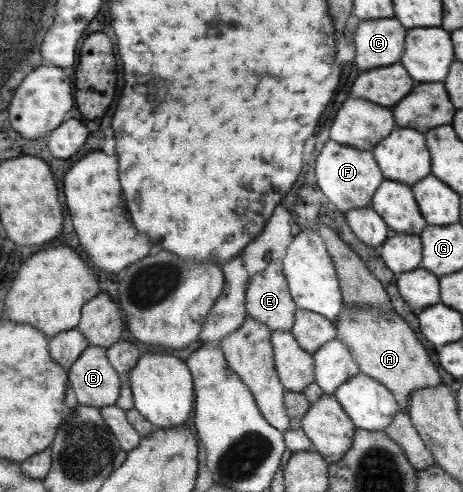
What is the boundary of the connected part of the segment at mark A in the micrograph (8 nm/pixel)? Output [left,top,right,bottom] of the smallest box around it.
[335,308,441,411]

